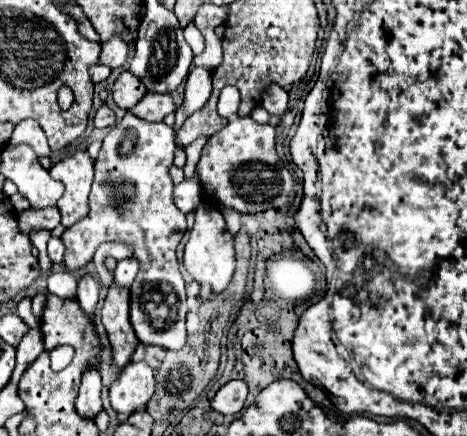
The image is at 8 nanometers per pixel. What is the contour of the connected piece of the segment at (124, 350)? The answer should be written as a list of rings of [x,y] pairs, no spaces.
[[[114,284],[108,288],[108,296],[102,306],[102,324],[106,328],[106,336],[112,346],[112,360],[118,368],[124,368],[136,346],[138,338],[134,336],[130,318],[128,318],[130,290],[118,290]]]

